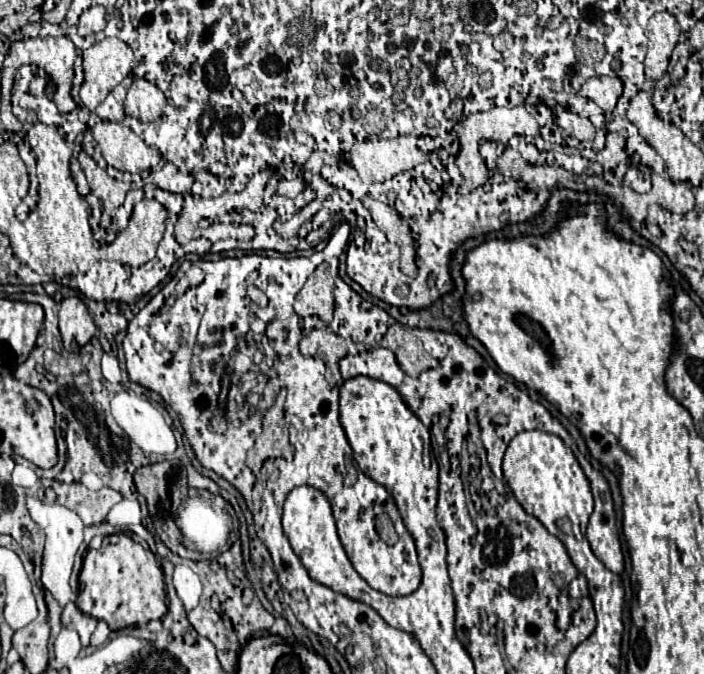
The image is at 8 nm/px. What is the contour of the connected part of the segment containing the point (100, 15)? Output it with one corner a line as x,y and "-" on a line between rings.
98,5
98,8
90,8
81,15
77,27
77,33
81,37
86,37
92,32
104,31
106,27
106,10

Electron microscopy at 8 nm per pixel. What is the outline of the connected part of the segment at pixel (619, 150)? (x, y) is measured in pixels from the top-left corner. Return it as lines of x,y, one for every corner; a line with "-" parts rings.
607,132
605,148
597,153
597,159
599,160
593,161
599,163
603,168
614,168
620,163
627,163
628,155
625,152
624,145
616,143
614,135

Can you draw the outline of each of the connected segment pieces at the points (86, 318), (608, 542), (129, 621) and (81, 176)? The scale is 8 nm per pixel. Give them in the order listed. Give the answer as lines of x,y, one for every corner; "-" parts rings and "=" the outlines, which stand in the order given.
71,296
61,302
59,330
61,330
65,350
71,352
73,348
85,346
95,336
97,326
93,322
87,306
79,298
=
585,468
591,490
595,496
595,510
589,518
587,526
587,540
593,548
593,554
611,570
621,574
623,572
623,552
617,534
617,518
613,508
613,498
605,476
599,470
=
127,534
105,536
97,550
89,548
79,574
77,608
97,620
105,620
111,630
145,626
167,612
163,570
151,550
137,544
=
76,158
70,160
70,169
74,176
78,192
85,196
90,193
90,188
86,180
85,174

